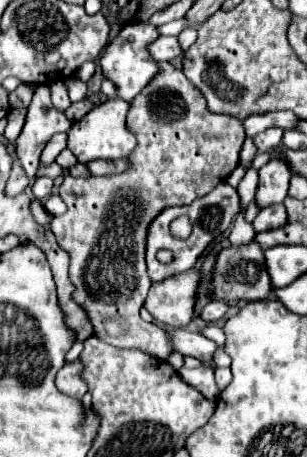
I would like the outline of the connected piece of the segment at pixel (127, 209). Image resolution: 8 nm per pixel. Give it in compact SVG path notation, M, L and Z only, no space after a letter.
M161 61L157 65L157 75L131 101L129 129L133 129L137 137L137 149L133 151L133 157L129 157L129 171L113 177L65 177L63 185L59 187L59 195L65 201L67 211L61 217L55 217L49 229L53 231L59 247L71 257L69 277L77 287L75 301L89 313L95 335L109 345L139 349L151 357L167 359L173 353L173 345L165 337L167 333L159 325L145 323L139 317L141 303L145 303L147 291L151 287L151 281L145 273L145 229L165 205L187 205L207 195L217 183L231 175L231 171L239 165L245 129L235 117L209 113L201 93L193 89L183 71L179 71L171 61Z

